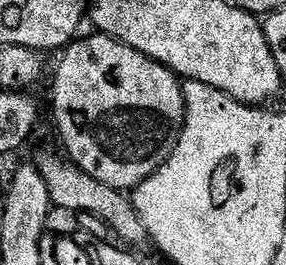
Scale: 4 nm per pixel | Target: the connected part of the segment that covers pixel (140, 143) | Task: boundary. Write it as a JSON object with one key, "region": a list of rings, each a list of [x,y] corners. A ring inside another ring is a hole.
{"region":[[[92,34],[74,39],[60,52],[61,60],[53,75],[53,119],[65,146],[64,154],[75,166],[91,173],[95,181],[129,193],[171,157],[185,127],[185,88],[179,76],[162,63],[109,35]]]}

